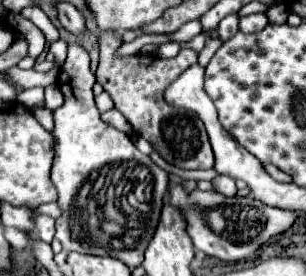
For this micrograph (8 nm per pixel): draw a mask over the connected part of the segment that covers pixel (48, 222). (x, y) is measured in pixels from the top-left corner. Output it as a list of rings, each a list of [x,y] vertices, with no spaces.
[[[38,216],[36,218],[36,232],[44,242],[52,242],[54,238],[54,218],[50,216]]]

